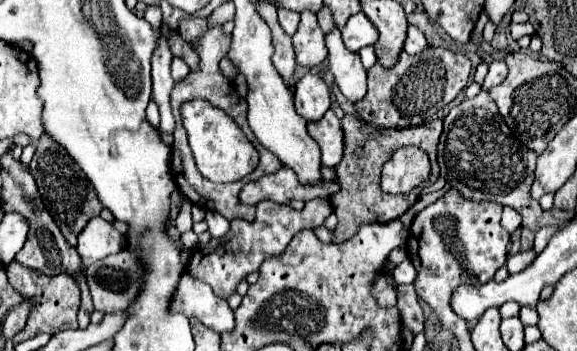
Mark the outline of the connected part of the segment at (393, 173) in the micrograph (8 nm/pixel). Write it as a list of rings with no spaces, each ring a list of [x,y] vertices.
[[[417,146],[398,148],[381,169],[383,193],[409,193],[429,177],[428,155]]]

